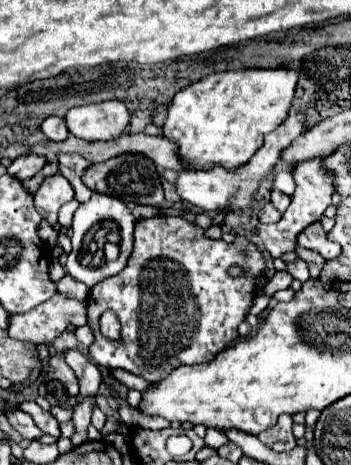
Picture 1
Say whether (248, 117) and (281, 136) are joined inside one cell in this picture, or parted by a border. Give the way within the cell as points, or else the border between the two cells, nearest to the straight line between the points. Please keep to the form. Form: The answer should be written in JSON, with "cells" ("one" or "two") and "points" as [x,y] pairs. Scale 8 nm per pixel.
{"cells":"two","points":[[232,171],[248,163],[254,156],[254,153],[262,147],[265,136],[269,132],[274,131],[279,124],[282,124],[289,115],[289,112]]}

